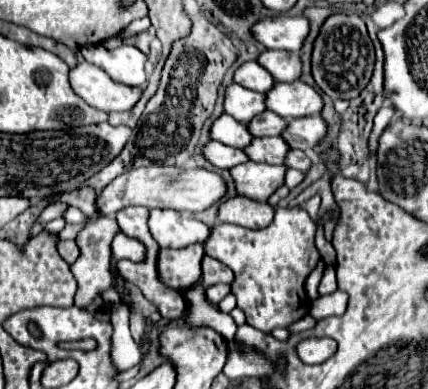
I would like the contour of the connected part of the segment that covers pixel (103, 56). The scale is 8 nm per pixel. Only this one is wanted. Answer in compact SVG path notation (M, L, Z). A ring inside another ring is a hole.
M85 45L81 53L89 63L101 65L111 77L115 77L115 81L125 85L145 83L147 55L133 45L119 45L113 51L107 51L103 45Z

